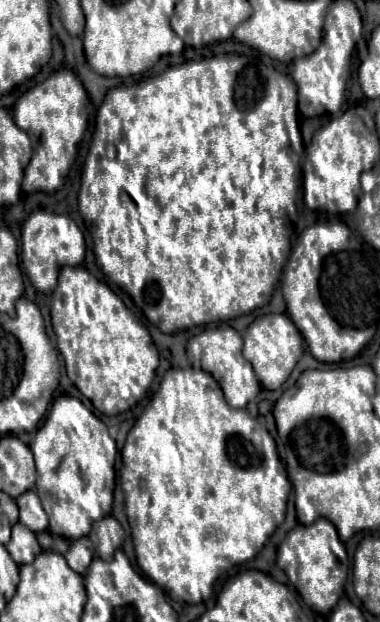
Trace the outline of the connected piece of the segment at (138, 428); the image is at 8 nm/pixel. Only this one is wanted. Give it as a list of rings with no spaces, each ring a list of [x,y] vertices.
[[[170,368],[164,374],[164,378],[162,378],[154,398],[150,400],[148,408],[142,412],[142,416],[136,420],[136,424],[128,432],[126,444],[122,448],[122,462],[124,462],[124,466],[122,466],[120,480],[122,480],[124,496],[126,496],[126,516],[130,522],[138,564],[149,580],[160,588],[164,588],[166,592],[172,592],[184,600],[184,590],[186,590],[186,602],[188,604],[206,602],[210,598],[210,594],[213,593],[214,582],[218,580],[218,576],[222,576],[224,572],[228,572],[236,564],[252,560],[262,550],[266,540],[274,534],[274,530],[284,522],[286,500],[288,500],[288,492],[290,492],[290,480],[288,480],[286,468],[284,468],[278,455],[274,439],[256,418],[248,416],[246,410],[238,410],[238,408],[228,406],[228,402],[224,400],[224,394],[220,392],[220,386],[204,370]]]

